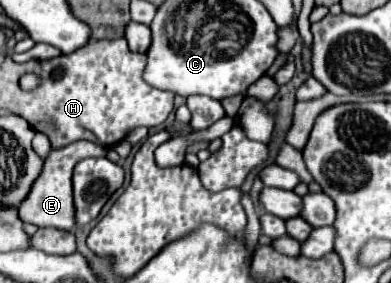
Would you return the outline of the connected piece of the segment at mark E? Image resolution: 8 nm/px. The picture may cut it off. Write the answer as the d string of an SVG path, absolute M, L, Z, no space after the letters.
M86 140L76 141L72 146L66 146L60 150L52 150L44 162L44 170L40 172L40 178L36 178L36 182L32 184L28 198L20 202L20 208L18 208L20 220L34 224L38 228L50 226L58 230L72 230L76 224L74 222L74 202L72 202L72 170L76 162L80 162L80 158L106 156L107 150L104 146Z

